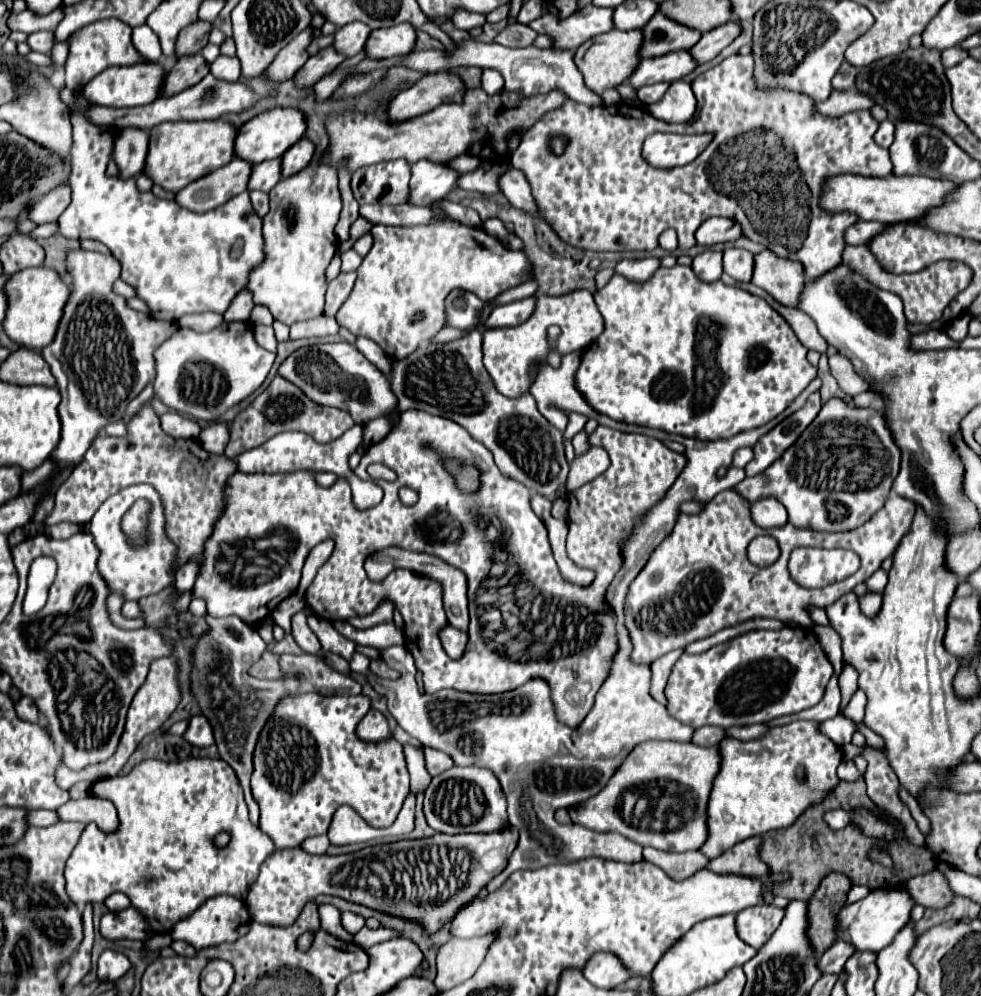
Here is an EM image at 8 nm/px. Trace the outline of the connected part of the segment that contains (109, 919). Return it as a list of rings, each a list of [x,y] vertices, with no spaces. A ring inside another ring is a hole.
[[[128,906],[120,914],[108,912],[102,916],[100,932],[108,940],[148,940],[152,936],[150,926],[134,906]]]

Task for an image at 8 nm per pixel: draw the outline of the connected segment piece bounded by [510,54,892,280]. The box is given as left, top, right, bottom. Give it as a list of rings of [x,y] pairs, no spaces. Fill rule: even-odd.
[[[734,54],[734,56],[726,58],[722,64],[718,64],[714,68],[706,70],[704,74],[700,74],[692,82],[692,88],[696,92],[694,96],[698,100],[698,106],[696,106],[694,118],[690,118],[690,122],[684,122],[684,124],[662,122],[662,120],[654,118],[652,114],[648,114],[646,110],[636,108],[636,106],[630,106],[626,102],[618,102],[614,106],[594,106],[594,108],[590,108],[586,104],[578,104],[578,102],[570,102],[568,100],[558,110],[550,110],[550,114],[542,116],[524,134],[522,144],[518,146],[518,150],[514,152],[514,156],[510,160],[510,164],[514,168],[522,170],[524,176],[526,176],[526,180],[530,182],[534,200],[540,204],[542,218],[552,226],[552,230],[566,244],[572,244],[572,246],[582,248],[582,250],[592,250],[594,248],[594,252],[606,252],[606,250],[612,250],[612,248],[616,248],[616,250],[648,250],[650,252],[650,250],[654,250],[658,246],[658,236],[664,230],[668,230],[668,228],[674,228],[678,232],[678,248],[684,252],[684,250],[692,248],[696,244],[696,240],[698,240],[700,246],[712,246],[712,244],[718,244],[718,242],[738,240],[742,236],[742,230],[744,230],[744,236],[746,238],[764,244],[774,254],[778,254],[782,258],[790,258],[790,260],[802,262],[806,280],[814,280],[814,278],[826,274],[828,270],[832,270],[834,266],[838,266],[840,260],[842,260],[842,250],[846,246],[844,244],[844,230],[848,226],[852,226],[858,220],[858,216],[856,214],[826,214],[826,210],[820,208],[822,182],[826,182],[826,178],[832,178],[832,176],[838,176],[838,174],[858,174],[858,176],[878,176],[878,178],[884,178],[884,176],[892,174],[892,162],[890,162],[888,150],[880,148],[872,140],[874,132],[878,130],[878,122],[872,118],[870,110],[856,110],[856,112],[848,112],[848,114],[838,116],[838,118],[822,116],[822,114],[816,112],[816,102],[810,96],[806,96],[806,94],[798,94],[798,92],[792,92],[792,90],[778,90],[778,88],[774,88],[774,90],[762,90],[760,86],[756,86],[756,82],[754,82],[754,56],[740,56],[740,54]],[[654,132],[672,132],[672,134],[706,134],[706,132],[710,132],[714,138],[708,144],[708,148],[694,162],[690,162],[686,166],[678,166],[678,168],[654,168],[654,166],[650,166],[648,162],[642,160],[642,142],[646,140],[646,136],[650,136]],[[550,134],[560,134],[560,136],[566,136],[568,138],[568,146],[566,146],[566,152],[562,156],[554,156],[550,152],[550,148],[548,148]]]

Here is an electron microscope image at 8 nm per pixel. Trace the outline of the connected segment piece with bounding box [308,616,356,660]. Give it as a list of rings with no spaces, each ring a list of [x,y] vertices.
[[[310,616],[308,618],[308,624],[316,632],[320,644],[322,644],[322,650],[332,652],[332,654],[338,654],[344,660],[350,660],[352,658],[352,654],[356,650],[356,642],[352,642],[352,640],[344,638],[342,634],[338,634],[328,620],[318,618],[318,616]]]

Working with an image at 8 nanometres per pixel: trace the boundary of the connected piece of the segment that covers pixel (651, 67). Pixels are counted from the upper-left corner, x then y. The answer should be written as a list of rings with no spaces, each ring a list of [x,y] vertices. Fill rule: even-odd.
[[[688,50],[682,52],[670,52],[658,58],[644,58],[638,68],[634,70],[634,74],[630,76],[630,84],[634,88],[646,86],[646,84],[656,84],[656,82],[674,82],[680,80],[684,76],[688,76],[690,72],[694,72],[694,68],[698,66],[698,62],[694,62],[694,56]]]

